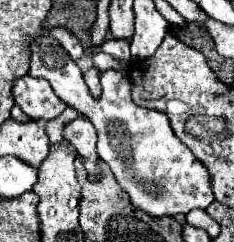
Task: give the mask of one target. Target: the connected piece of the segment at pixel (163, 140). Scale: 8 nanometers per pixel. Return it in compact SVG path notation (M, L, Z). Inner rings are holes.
M44 32L32 44L30 74L34 78L48 80L60 100L94 124L98 132L100 158L108 164L114 178L126 190L136 208L160 218L188 214L194 208L206 210L216 200L212 194L208 168L200 164L190 148L184 146L184 142L180 142L180 138L172 132L164 112L146 110L132 102L130 76L124 70L102 72L102 96L92 98L80 68L60 48L60 44L50 40Z

